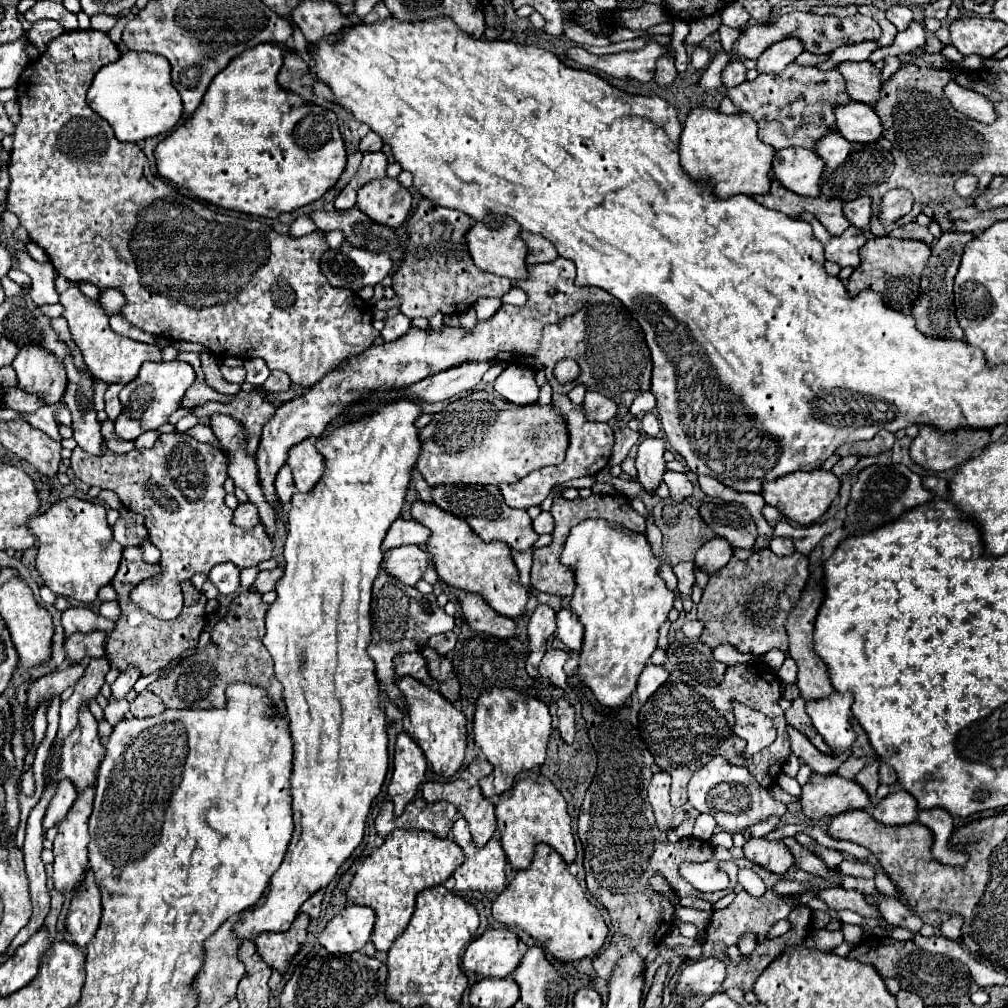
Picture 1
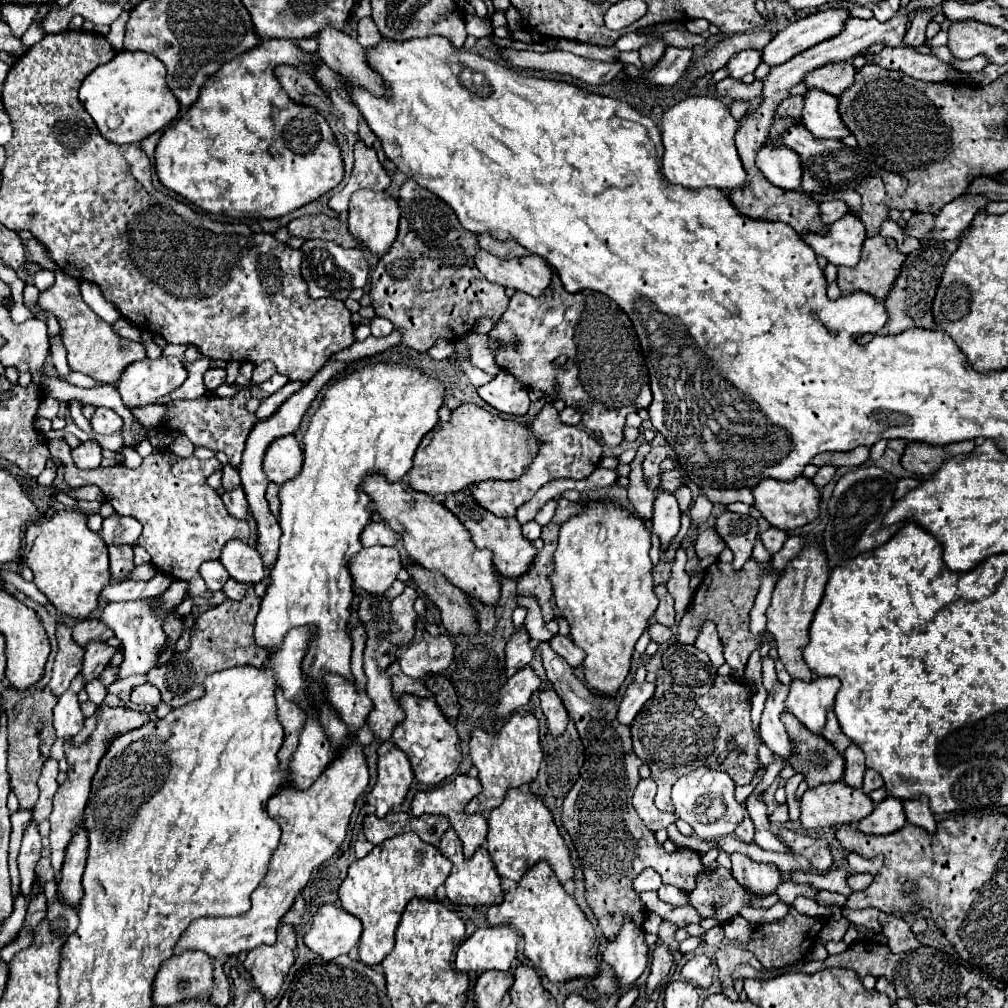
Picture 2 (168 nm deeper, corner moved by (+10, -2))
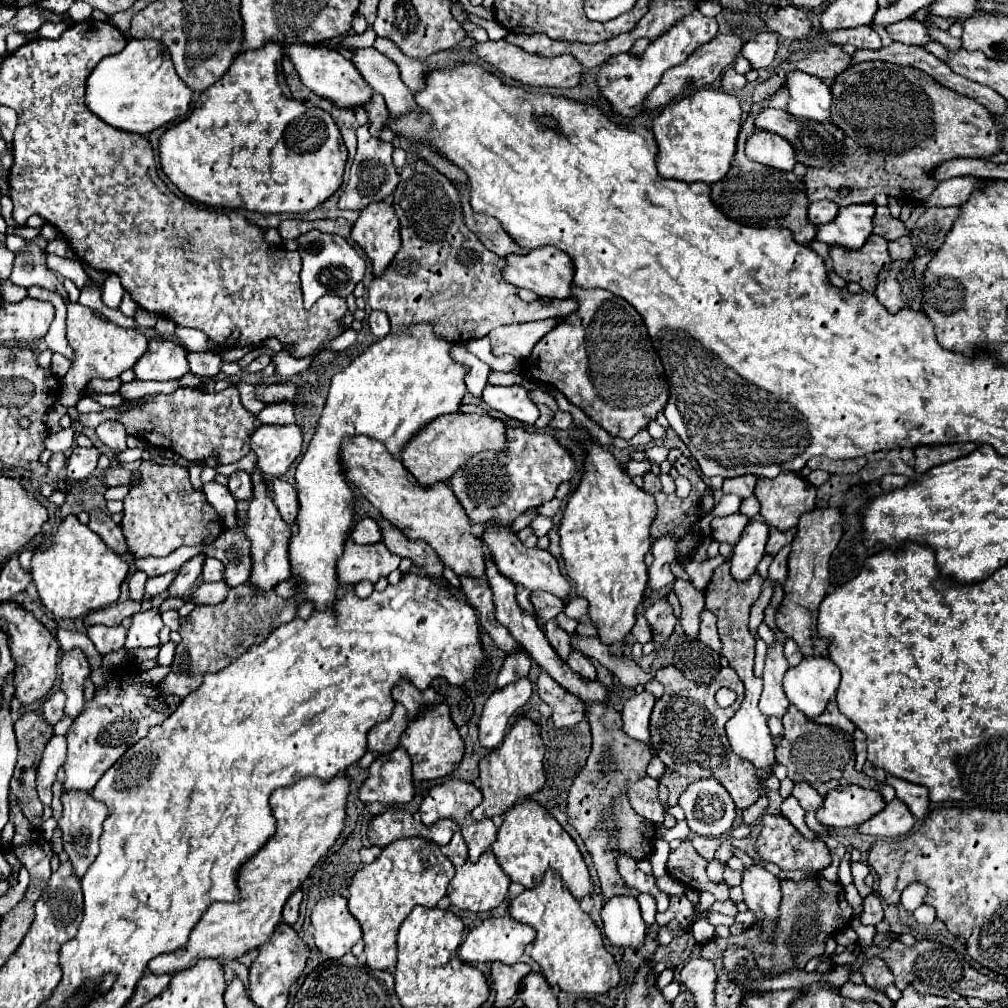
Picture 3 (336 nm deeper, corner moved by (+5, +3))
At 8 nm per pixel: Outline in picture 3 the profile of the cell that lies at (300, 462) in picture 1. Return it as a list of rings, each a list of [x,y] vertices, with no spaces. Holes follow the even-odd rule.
[[[260,425],[250,437],[250,447],[258,457],[258,467],[262,469],[262,473],[280,477],[290,469],[290,465],[302,451],[302,433],[298,425]]]

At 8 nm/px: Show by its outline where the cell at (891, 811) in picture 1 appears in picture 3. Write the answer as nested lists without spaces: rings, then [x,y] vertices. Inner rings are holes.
[[[894,799],[878,815],[874,815],[866,823],[862,823],[860,833],[896,839],[900,835],[910,833],[914,823],[916,821],[914,821],[914,815],[910,813],[910,809],[900,799]]]

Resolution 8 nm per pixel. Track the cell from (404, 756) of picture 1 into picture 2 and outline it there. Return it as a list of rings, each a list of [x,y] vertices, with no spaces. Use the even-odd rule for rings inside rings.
[[[393,742],[379,744],[377,754],[377,782],[367,794],[367,804],[375,806],[375,814],[383,818],[393,806],[403,804],[413,782],[413,772],[405,752]]]

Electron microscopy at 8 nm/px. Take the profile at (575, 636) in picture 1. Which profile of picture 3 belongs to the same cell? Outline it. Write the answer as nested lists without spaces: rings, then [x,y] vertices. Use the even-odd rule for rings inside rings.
[[[572,651],[568,661],[566,661],[578,675],[586,677],[586,679],[596,679],[596,669],[592,665],[592,659],[580,651]]]

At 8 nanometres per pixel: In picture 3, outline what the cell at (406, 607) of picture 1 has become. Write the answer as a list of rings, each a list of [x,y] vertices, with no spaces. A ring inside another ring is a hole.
[[[394,707],[394,713],[384,723],[374,725],[368,731],[368,749],[374,753],[390,753],[398,747],[402,731],[408,727],[408,715],[404,707]]]

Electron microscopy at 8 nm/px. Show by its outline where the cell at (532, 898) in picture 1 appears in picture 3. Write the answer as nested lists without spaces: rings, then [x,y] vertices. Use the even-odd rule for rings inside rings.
[[[548,869],[534,889],[526,889],[510,901],[510,917],[526,923],[536,931],[536,939],[526,953],[542,967],[542,975],[550,985],[558,985],[570,993],[606,993],[620,981],[618,965],[606,951],[598,925],[586,915],[574,895],[562,883],[558,871]]]

